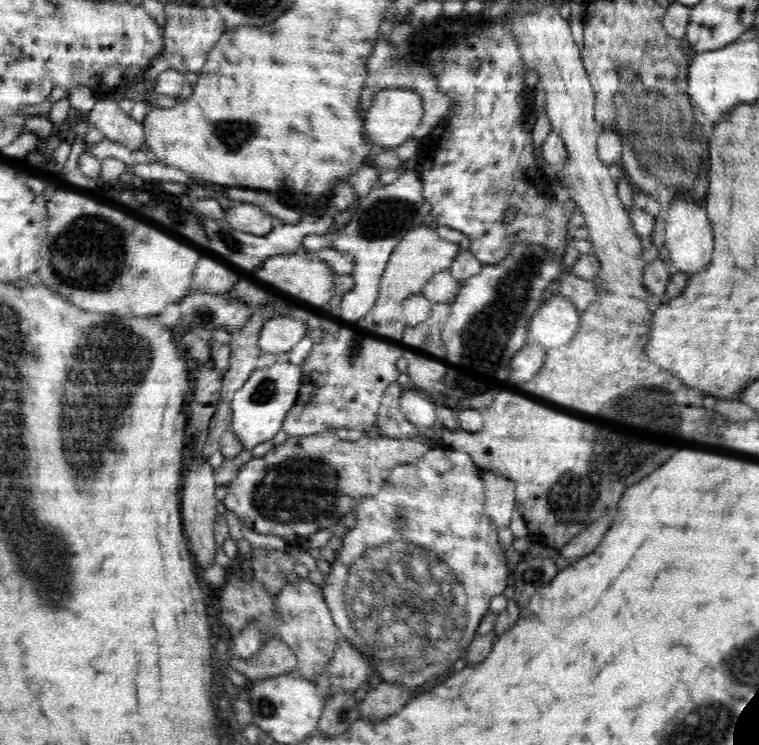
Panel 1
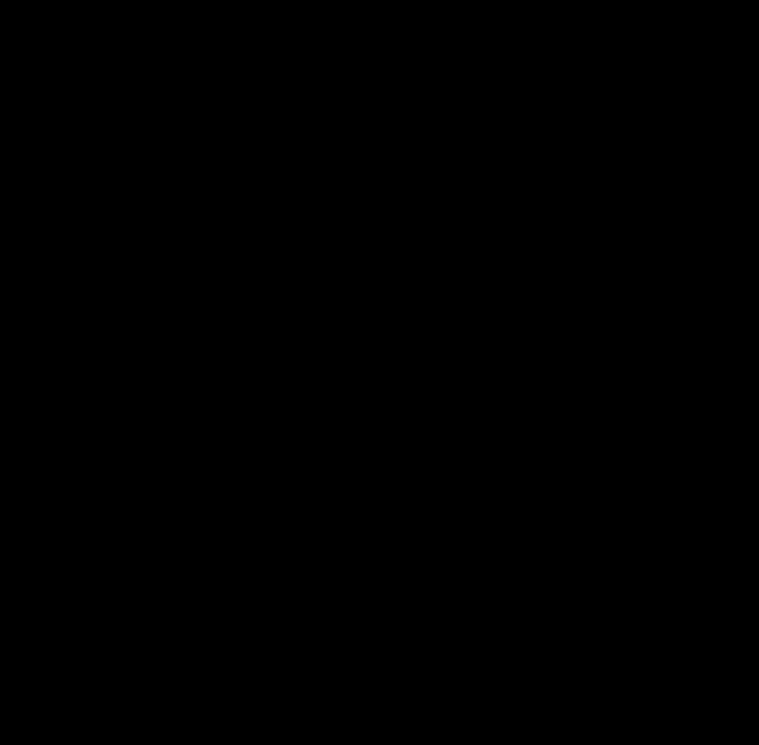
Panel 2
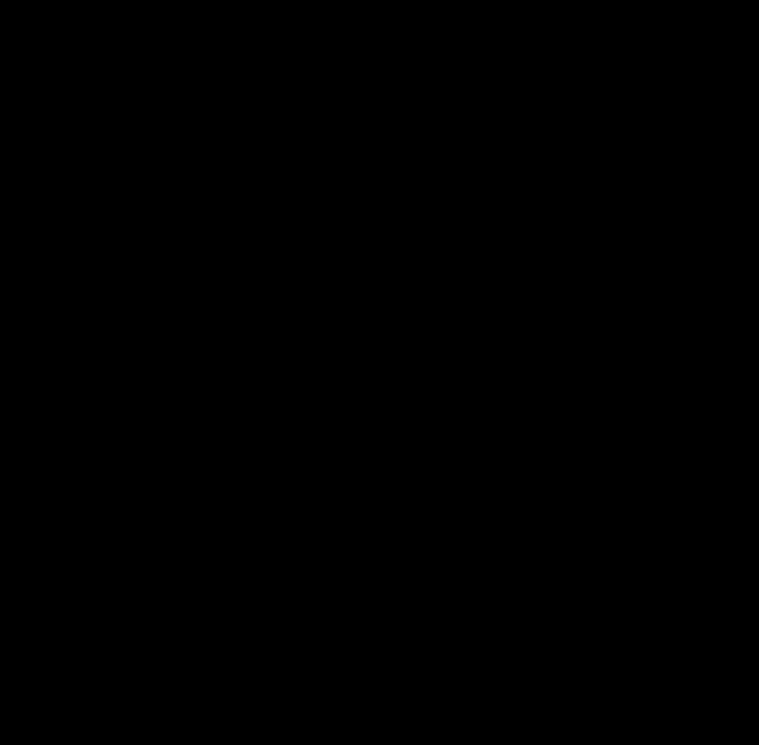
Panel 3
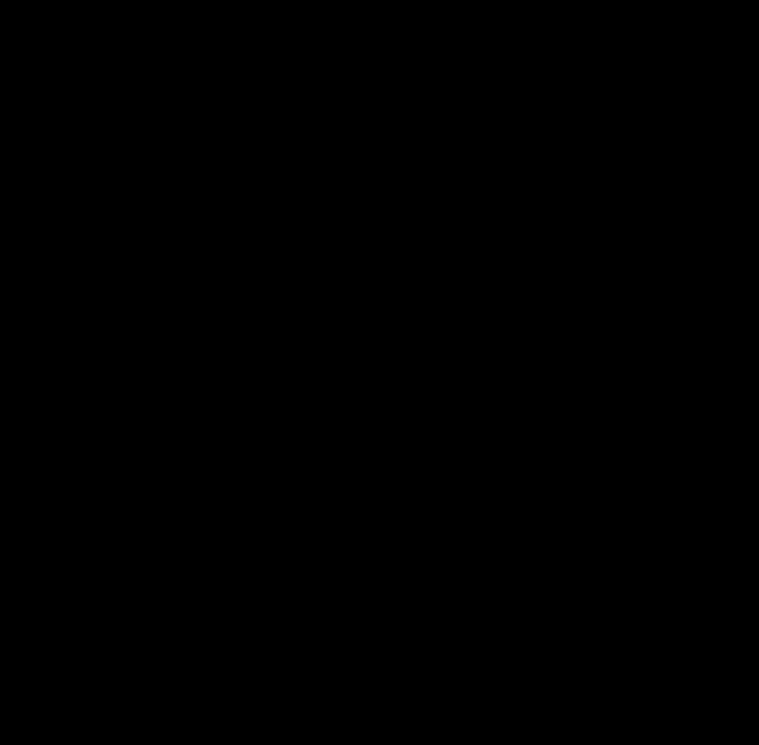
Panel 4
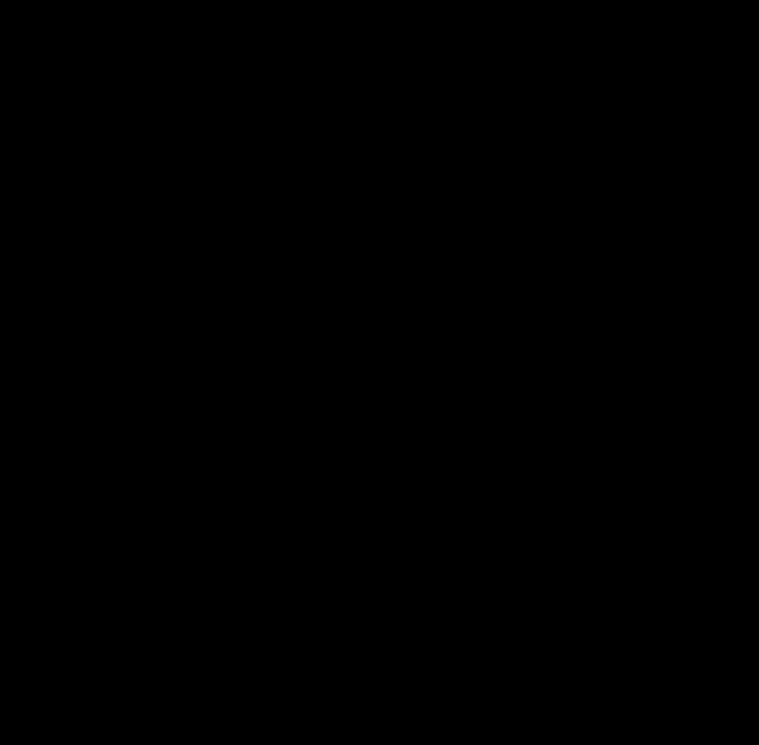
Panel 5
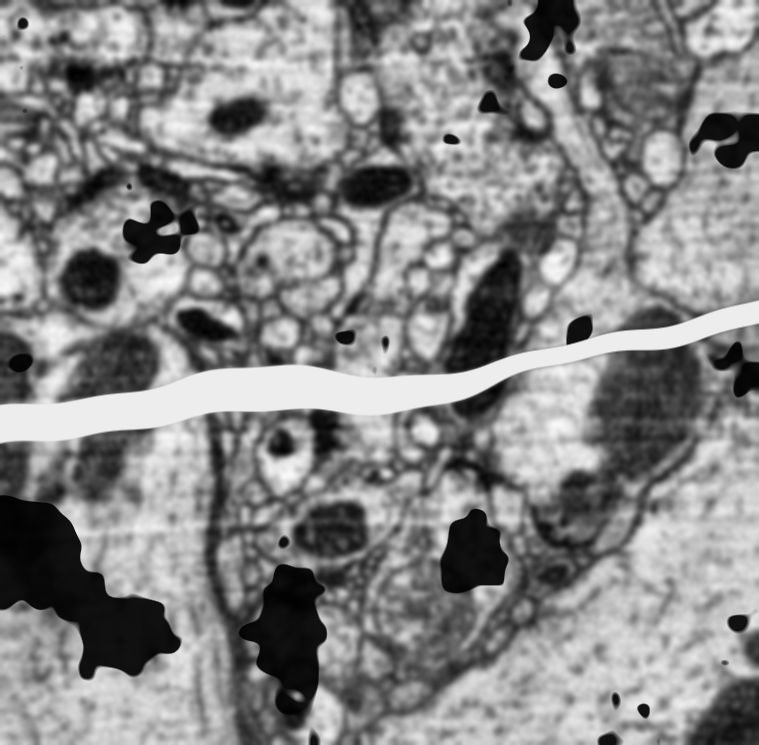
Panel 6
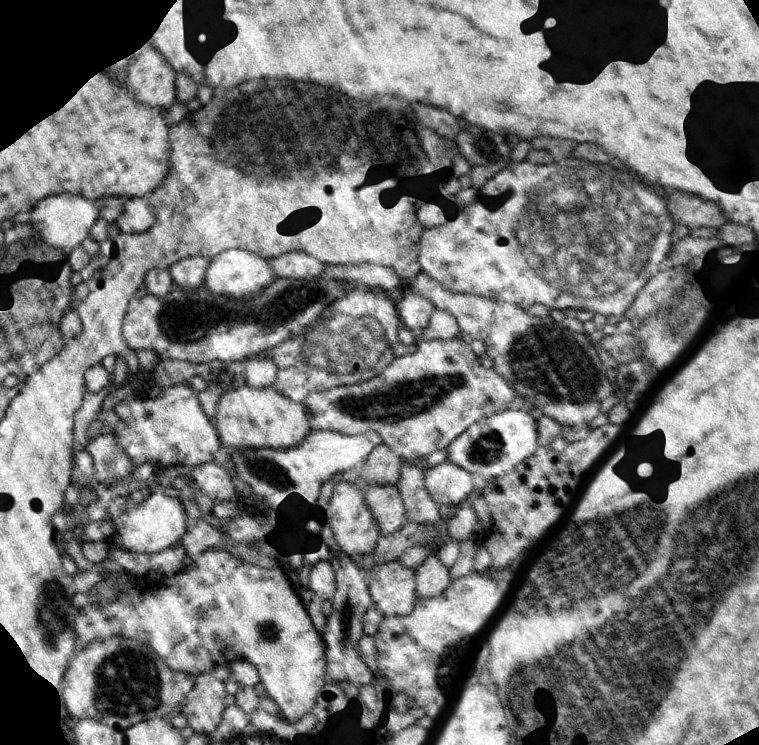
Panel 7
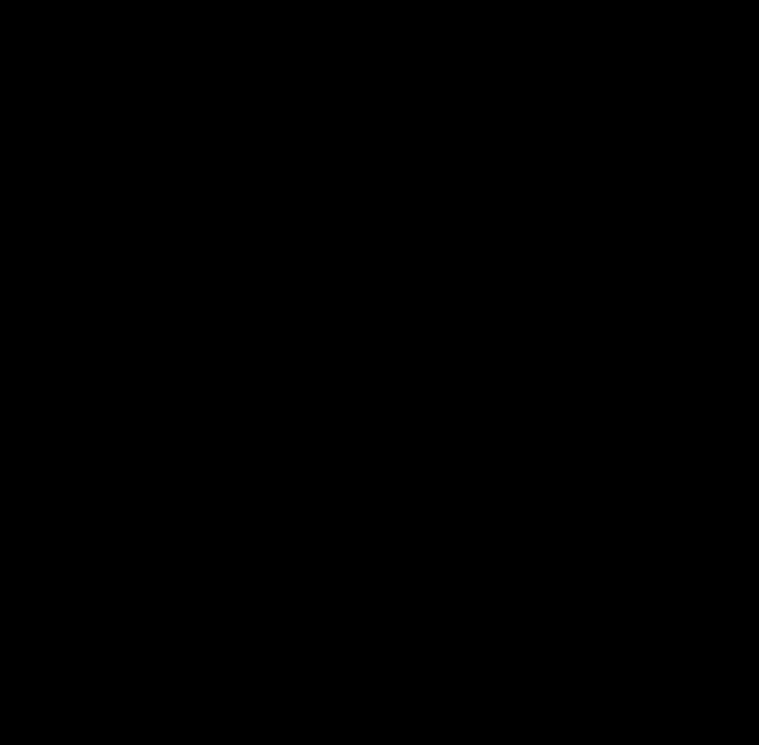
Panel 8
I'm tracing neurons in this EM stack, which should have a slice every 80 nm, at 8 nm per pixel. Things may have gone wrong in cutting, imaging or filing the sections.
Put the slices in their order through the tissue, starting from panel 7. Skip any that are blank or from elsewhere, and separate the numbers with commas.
7, 1, 6

